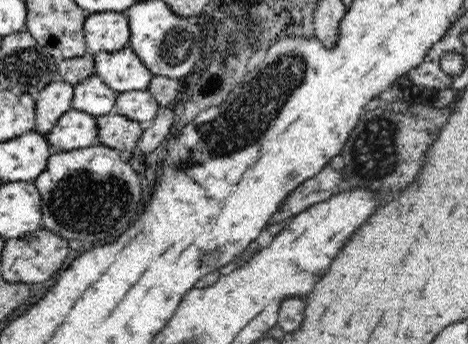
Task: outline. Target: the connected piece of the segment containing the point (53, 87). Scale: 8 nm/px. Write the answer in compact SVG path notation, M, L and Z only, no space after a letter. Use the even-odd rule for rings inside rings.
M64 81L48 84L35 100L34 128L46 136L50 134L56 122L68 111L73 109L74 86Z

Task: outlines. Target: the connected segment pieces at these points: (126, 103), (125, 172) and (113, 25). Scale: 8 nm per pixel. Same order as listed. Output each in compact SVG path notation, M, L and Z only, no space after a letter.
M128 91L117 94L113 112L147 126L156 118L159 108L150 91Z
M100 144L50 155L44 172L33 182L41 196L43 228L65 239L79 240L87 246L106 243L112 240L112 236L120 236L124 228L130 226L142 200L142 186L136 170L128 162L120 160L120 154L114 148Z
M125 12L89 13L83 29L90 52L116 52L130 42L129 20Z

